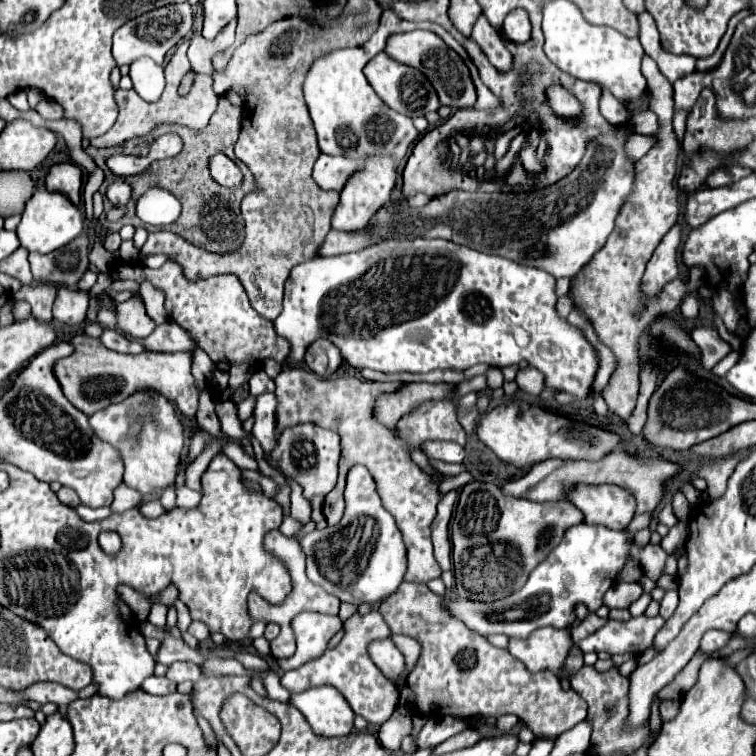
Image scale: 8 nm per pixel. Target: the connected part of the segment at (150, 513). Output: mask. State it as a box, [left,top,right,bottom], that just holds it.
[140,499,164,517]

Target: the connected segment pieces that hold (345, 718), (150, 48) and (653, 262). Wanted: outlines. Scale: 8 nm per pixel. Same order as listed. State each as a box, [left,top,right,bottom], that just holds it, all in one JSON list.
[[292,687,354,737],[112,3,194,67],[642,223,682,297]]

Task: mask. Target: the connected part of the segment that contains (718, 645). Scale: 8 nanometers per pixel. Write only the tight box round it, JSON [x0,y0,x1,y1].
[700,631,732,653]

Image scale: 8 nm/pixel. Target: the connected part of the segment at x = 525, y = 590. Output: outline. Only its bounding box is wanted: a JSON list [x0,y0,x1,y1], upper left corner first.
[444,523,668,639]

